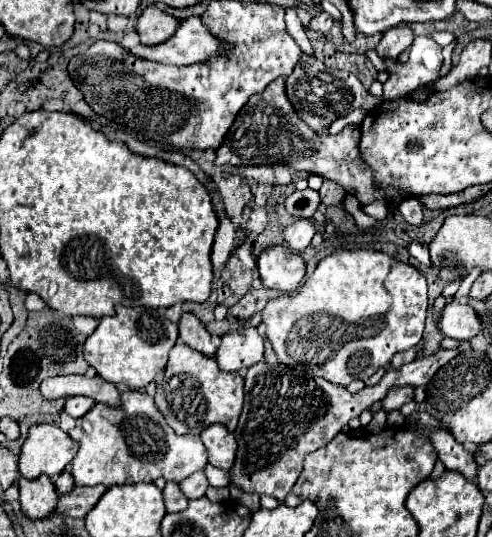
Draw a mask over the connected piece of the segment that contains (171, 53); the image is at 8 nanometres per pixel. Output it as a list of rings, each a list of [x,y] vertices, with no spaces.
[[[190,16],[178,22],[176,34],[162,42],[160,46],[138,44],[130,52],[150,62],[158,64],[194,64],[212,58],[222,48],[222,42],[216,40],[200,22],[198,16]]]

